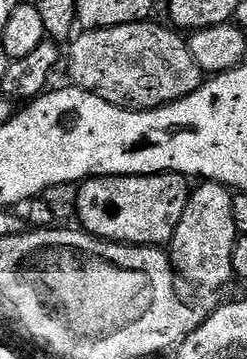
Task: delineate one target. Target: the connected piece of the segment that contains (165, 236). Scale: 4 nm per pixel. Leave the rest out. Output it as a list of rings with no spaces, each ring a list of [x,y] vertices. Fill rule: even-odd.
[[[165,171],[159,175],[108,175],[85,180],[78,188],[78,213],[76,216],[81,230],[97,239],[107,239],[110,243],[127,243],[129,247],[161,247],[165,248],[176,233],[176,225],[180,225],[180,217],[184,217],[184,205],[188,205],[188,197],[192,183],[187,176]]]

